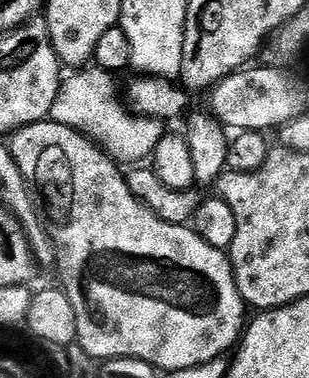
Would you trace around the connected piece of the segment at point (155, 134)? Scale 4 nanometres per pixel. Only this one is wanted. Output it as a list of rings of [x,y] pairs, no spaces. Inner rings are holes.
[[[86,67],[59,84],[56,101],[50,110],[49,120],[81,132],[102,148],[114,162],[125,165],[139,164],[153,154],[160,137],[166,133],[165,124],[151,116],[126,111],[118,99],[115,79],[111,72],[97,67]]]

